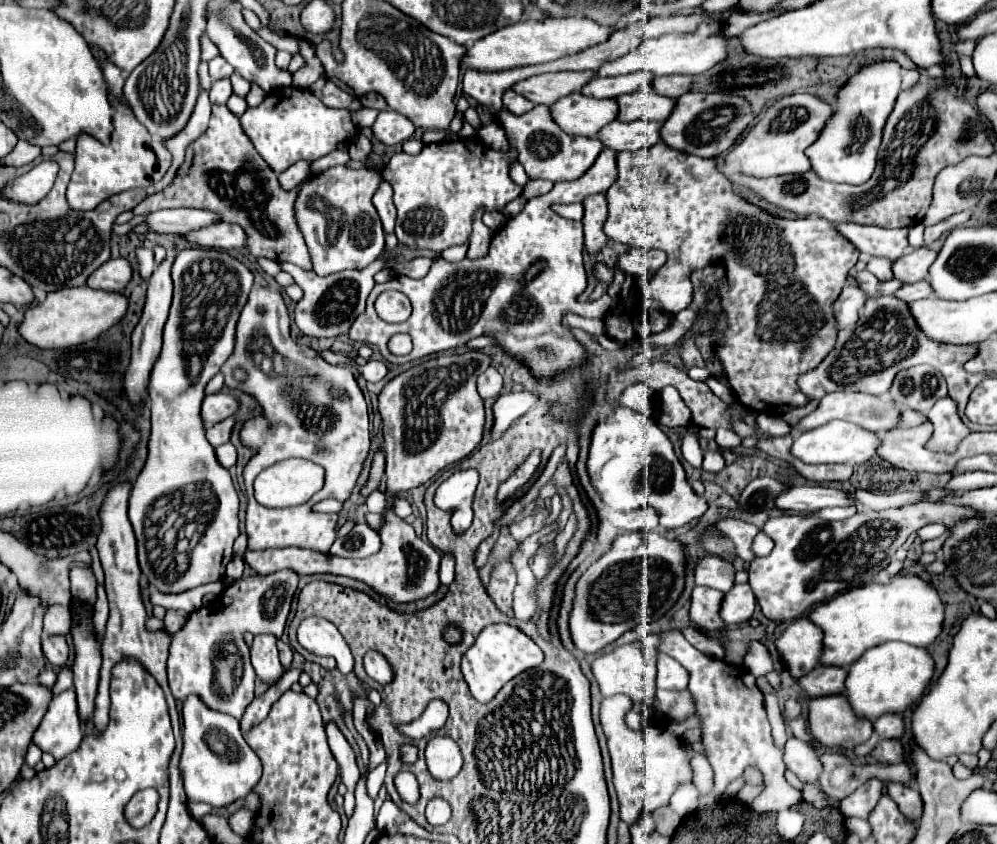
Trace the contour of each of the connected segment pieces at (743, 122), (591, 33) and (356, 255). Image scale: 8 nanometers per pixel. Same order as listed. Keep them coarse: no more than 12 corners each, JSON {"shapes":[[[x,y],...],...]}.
{"shapes":[[[686,93],[662,123],[676,151],[718,157],[752,123],[724,93]],[[590,19],[506,25],[460,59],[474,71],[540,65],[602,43]],[[336,165],[294,211],[312,269],[370,265],[384,249],[382,175]]]}

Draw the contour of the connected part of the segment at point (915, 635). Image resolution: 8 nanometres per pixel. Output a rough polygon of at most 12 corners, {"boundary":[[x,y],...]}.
{"boundary":[[900,573],[816,605],[820,665],[942,631],[932,585]]}

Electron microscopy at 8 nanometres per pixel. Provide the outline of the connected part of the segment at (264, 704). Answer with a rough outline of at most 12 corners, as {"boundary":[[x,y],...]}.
{"boundary":[[290,669],[266,693],[254,697],[246,707],[240,729],[246,733],[252,725],[266,719],[272,703],[294,681],[300,669]]}

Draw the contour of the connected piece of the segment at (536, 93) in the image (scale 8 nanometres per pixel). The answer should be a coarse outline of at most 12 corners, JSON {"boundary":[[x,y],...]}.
{"boundary":[[594,71],[542,73],[510,89],[536,105],[580,91]]}

